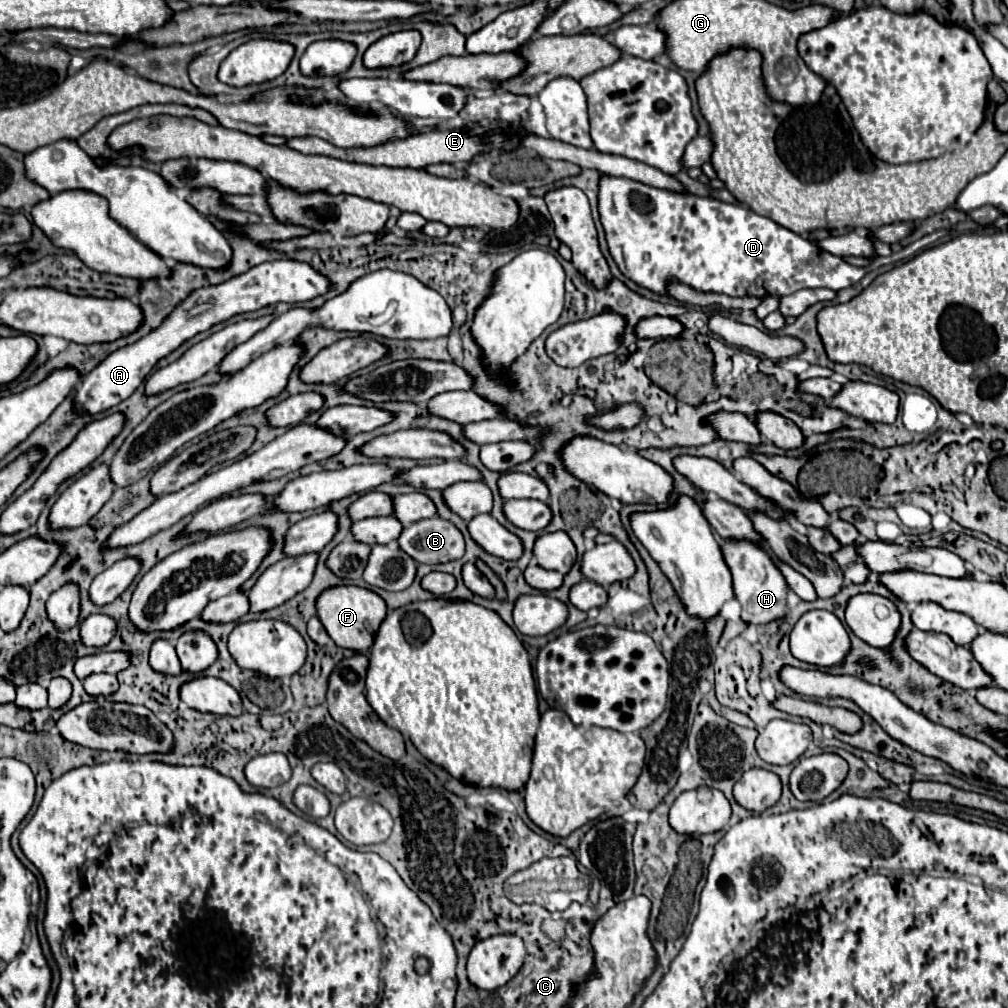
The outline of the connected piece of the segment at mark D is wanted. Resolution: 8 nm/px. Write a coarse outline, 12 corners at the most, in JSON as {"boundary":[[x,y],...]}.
{"boundary":[[603,176],[609,252],[639,286],[841,290],[857,268],[739,204]]}

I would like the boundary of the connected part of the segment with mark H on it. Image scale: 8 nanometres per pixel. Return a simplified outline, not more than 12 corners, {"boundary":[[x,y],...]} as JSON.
{"boundary":[[727,542],[741,618],[787,616],[787,582],[751,542]]}

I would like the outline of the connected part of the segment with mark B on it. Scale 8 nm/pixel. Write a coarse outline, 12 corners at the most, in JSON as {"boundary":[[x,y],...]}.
{"boundary":[[439,516],[413,522],[397,542],[419,564],[465,554],[459,528]]}

